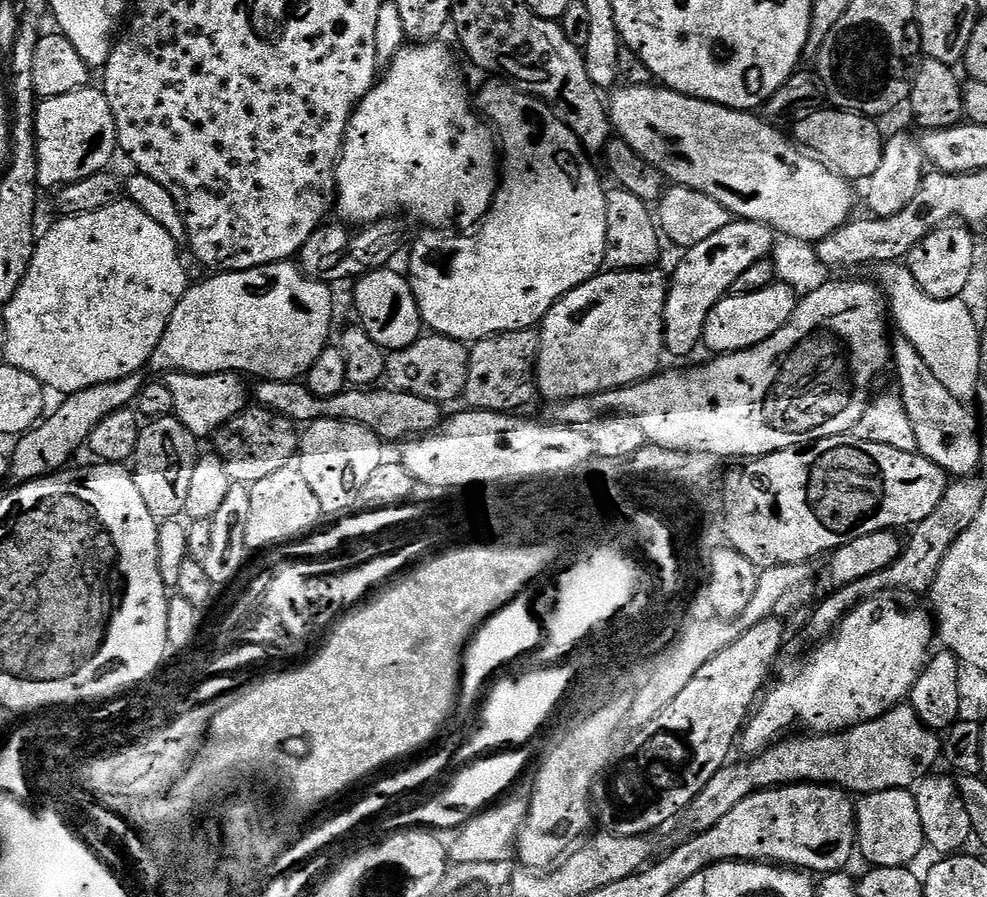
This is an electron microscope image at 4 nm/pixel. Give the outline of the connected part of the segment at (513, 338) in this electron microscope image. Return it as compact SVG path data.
M503 332L475 341L468 354L468 373L462 397L469 409L478 412L507 412L516 414L523 404L537 399L536 359L540 353L540 333Z

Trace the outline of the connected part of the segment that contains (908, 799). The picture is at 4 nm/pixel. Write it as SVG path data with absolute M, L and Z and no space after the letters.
M892 788L889 792L873 792L865 795L856 808L856 834L858 848L877 868L903 868L915 865L920 851L925 851L922 818L918 818L916 797L903 788Z

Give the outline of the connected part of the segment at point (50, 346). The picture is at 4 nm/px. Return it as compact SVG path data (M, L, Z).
M117 202L102 210L82 212L78 216L65 216L57 221L57 224L45 236L43 233L39 237L36 253L30 262L30 270L26 278L22 278L22 286L18 286L14 298L10 298L10 302L3 305L2 323L6 326L8 341L2 349L2 356L7 363L18 370L26 370L26 374L34 374L34 378L38 378L45 389L52 391L53 388L54 391L60 392L59 394L71 394L99 384L137 375L141 371L140 367L143 364L145 367L151 361L162 334L168 329L168 323L178 302L190 287L190 279L188 280L187 274L184 273L184 264L180 261L181 249L174 242L174 238L170 238L170 234L166 234L166 230L162 230L162 226L154 222L150 214L146 214L131 202Z

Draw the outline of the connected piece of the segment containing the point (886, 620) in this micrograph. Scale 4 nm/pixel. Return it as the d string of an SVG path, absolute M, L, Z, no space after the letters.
M873 598L853 608L840 621L831 636L819 646L813 647L816 649L813 650L812 657L789 680L782 681L768 697L765 695L759 701L754 715L743 729L743 743L745 740L750 747L756 748L752 750L764 750L777 743L787 733L784 731L795 724L801 724L808 731L805 733L817 736L847 732L850 728L869 724L871 720L887 715L911 697L912 689L916 687L916 683L924 675L924 669L930 663L934 620L929 613L927 616L924 612L903 612L900 608L887 608L886 605L879 604L880 602Z

